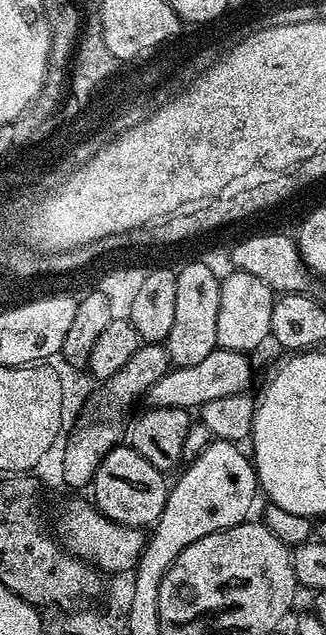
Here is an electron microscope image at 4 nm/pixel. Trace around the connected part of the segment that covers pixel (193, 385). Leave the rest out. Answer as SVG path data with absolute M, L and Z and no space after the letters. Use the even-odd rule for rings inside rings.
M216 349L200 364L191 366L179 366L171 368L152 384L148 391L149 405L160 408L180 408L181 410L193 411L208 404L208 400L216 400L220 396L232 396L233 394L247 393L250 386L250 362L245 353L240 350Z

